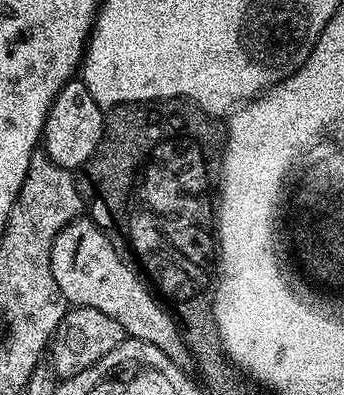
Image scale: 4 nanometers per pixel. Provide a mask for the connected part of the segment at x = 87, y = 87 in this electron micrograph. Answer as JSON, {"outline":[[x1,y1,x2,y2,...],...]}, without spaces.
{"outline":[[72,78,52,102,50,112,46,115,46,125,42,127,40,144,45,155,51,156,61,168,78,170,84,162,88,162,88,158,102,141,103,127,104,108,91,85,81,78]]}

